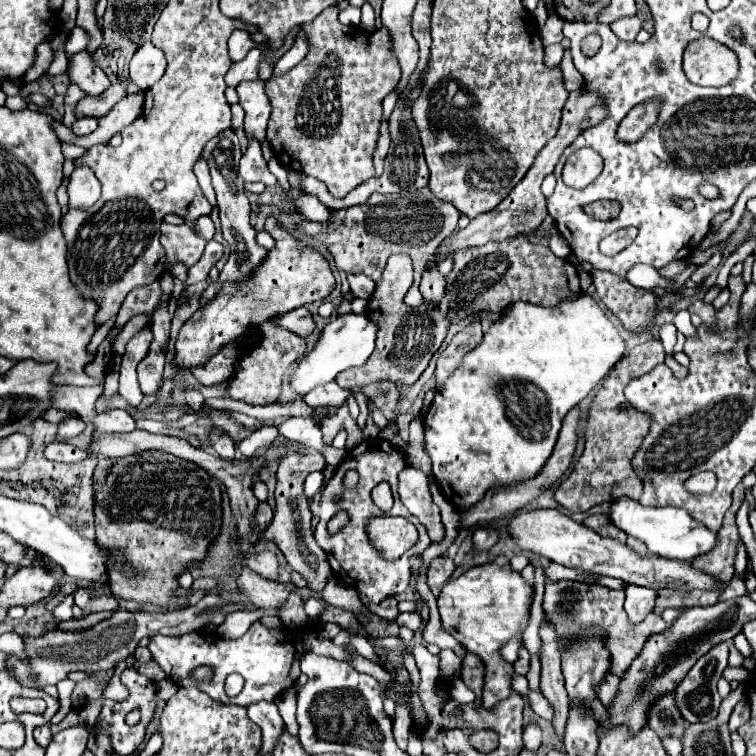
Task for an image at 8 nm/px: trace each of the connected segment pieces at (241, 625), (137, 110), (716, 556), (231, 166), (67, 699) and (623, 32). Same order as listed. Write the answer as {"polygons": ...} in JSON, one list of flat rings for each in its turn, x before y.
{"polygons":[[[269,608,244,610,244,612,228,614,224,624,218,630,218,636,222,636,222,638,240,638,250,628,250,624,254,624,264,616,278,616,278,610]],[[134,94,134,96,122,98,106,116,98,118,100,124,98,124,96,132,90,134,90,136,74,136,70,132,70,128,66,128,58,118,52,120,52,130,56,132,56,136,60,140,82,146,84,150,88,150,88,148,92,148,96,144,108,142,114,134,122,132,122,128,132,124,142,114,142,108,144,108,144,94]],[[738,484,738,488,732,494,732,506,728,508,726,516,724,516,724,524,718,532,720,542,718,548,710,550,706,556,700,556,698,560,694,560,692,564,698,568,706,568,706,572,714,572,714,576,718,576,718,580,726,580,726,584,732,580,734,576,734,550,736,550,736,542,738,542,738,528,736,528,736,512,744,500,744,486]],[[226,130,220,132,216,138,212,138,206,146,200,158,204,158,210,166,210,174,212,174,212,186,218,198,218,212,220,212,220,222,222,222,222,236,224,240,230,244,230,258,224,266,224,270,220,272,220,280,218,284,210,284,208,290,202,292,200,304,204,306,208,300,214,298,214,294,218,292,218,288,222,288,224,282,240,282,242,278,250,276,250,272,254,272,254,268,266,258,266,250,260,248,254,240,256,230,250,224,250,202,246,198,246,190,244,190,244,180,238,176,238,162,240,162,240,144,238,144,238,136,234,134,234,130]],[[65,679,59,682,56,687,59,695,60,710,53,716,49,724,59,723,71,710,71,695,75,688,75,682]],[[630,16,630,18,622,18,622,20,616,20,614,24,610,24,612,32,624,40,624,42,632,42,636,38,636,34,640,32,640,18,636,16]]]}

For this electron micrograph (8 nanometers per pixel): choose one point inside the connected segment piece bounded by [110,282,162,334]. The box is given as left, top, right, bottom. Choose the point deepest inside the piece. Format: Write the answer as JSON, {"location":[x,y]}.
{"location":[144,300]}

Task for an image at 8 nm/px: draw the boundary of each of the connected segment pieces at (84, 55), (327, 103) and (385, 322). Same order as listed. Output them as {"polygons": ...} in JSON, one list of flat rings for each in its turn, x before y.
{"polygons":[[[78,52,78,54,72,56,70,68,68,68,68,76,88,96,98,96,110,86,110,80,100,70,100,66,94,64,94,58,88,52]],[[330,6,326,12,322,12,322,16,318,16,310,24,304,24,302,30,308,32,308,40,310,40,310,52,308,52,308,56,300,64,296,64,290,72,286,72,282,76,272,76,270,78,270,80,278,80,278,88,268,90,268,100,270,100,270,106,272,106,272,114,268,121,266,138,271,144,274,156,282,164,288,164,290,170,304,172,308,176,318,178,320,182,326,184,326,188,330,190,330,194,334,198,344,198,358,184,364,184,366,180,370,180,374,176,372,154,374,154,376,140,378,140,378,128,380,128,380,118,382,118,382,100,394,88,394,84,398,84,398,80,400,80,400,64,398,64,396,56,392,54,392,42,388,42,388,32,374,32,374,34,370,34,370,32,364,32,364,30,354,28,354,26,344,26,344,24,338,22,338,10,334,6]],[[402,254,390,256,382,272,382,280,376,282,376,288,366,306,366,316,370,316,370,320,378,326,376,350,362,368,350,368,336,378,336,384,340,388,354,390,364,384,382,382,382,380,388,380,396,386,412,386,422,376,430,358,446,338,446,332,450,328,450,318,446,312,442,312,440,306,434,306,426,300,418,308,406,306,402,298,406,296,410,284,412,284,412,260]]]}

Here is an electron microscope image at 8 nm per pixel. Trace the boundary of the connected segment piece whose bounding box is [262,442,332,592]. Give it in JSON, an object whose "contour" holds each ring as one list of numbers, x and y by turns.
{"contour":[[298,442,288,444,286,452,280,456,278,472,276,472,274,520,270,522,270,526,262,534,264,540,276,542,276,546,284,552,288,564,308,580,308,586,314,592,320,592,328,584,328,576,330,576,332,568,326,560,326,552,314,540,314,532,312,532,312,524,310,524,312,512,308,508,308,498,304,494,304,480,310,472,322,470,324,466,326,466,326,460,324,460,322,452,318,452,316,448,306,446,306,444,298,444]]}

